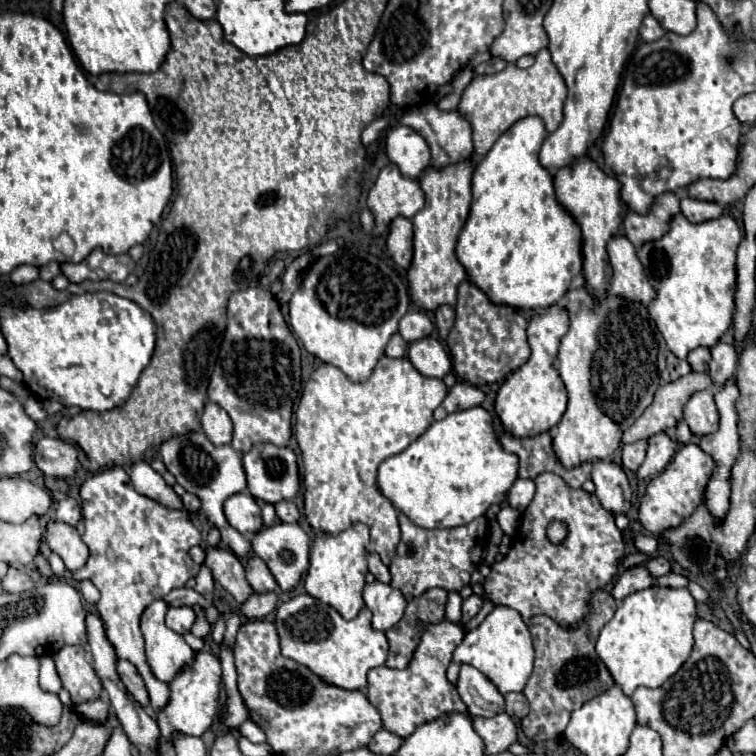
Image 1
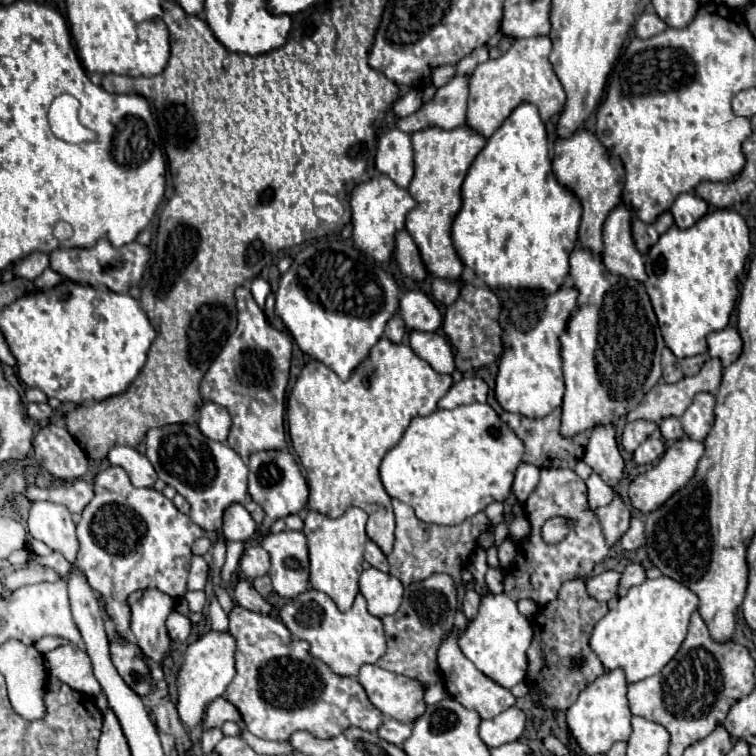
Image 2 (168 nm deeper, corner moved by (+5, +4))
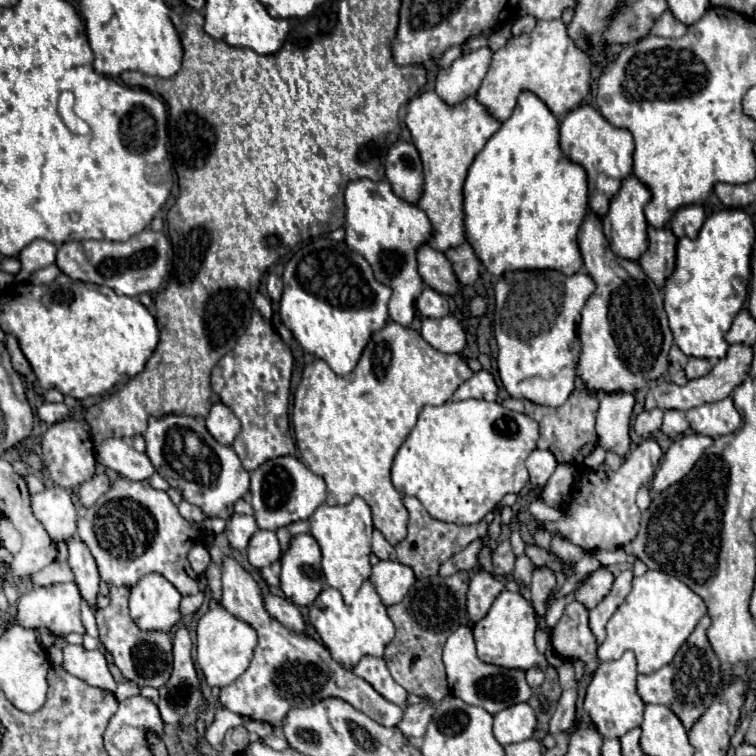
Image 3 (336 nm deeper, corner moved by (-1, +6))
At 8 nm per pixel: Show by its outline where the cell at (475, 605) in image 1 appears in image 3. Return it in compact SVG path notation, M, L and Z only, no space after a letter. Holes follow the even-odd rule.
M486 570L476 572L476 576L470 580L468 602L466 602L468 618L470 618L472 624L480 622L488 614L492 602L496 600L496 596L502 590L504 590L504 582L498 576L490 574Z

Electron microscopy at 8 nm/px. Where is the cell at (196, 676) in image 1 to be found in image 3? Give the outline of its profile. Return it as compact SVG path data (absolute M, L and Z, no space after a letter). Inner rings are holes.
M212 606L200 620L196 628L196 660L198 666L202 668L208 686L228 686L232 684L250 664L254 648L258 644L258 634L256 630L232 616L224 606Z

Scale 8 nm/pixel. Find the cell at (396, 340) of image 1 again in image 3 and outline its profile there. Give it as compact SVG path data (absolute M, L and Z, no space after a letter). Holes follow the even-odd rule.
M386 180L350 182L344 192L344 206L344 240L348 248L352 248L352 252L358 252L368 260L380 284L392 288L392 298L388 302L390 318L402 326L410 326L416 314L416 296L420 296L420 292L426 286L422 276L418 274L416 252L420 246L428 244L434 234L428 216L418 206L412 206L398 198Z

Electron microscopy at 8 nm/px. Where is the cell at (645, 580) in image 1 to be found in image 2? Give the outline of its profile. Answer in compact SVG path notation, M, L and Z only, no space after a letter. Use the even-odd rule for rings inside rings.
M606 570L600 576L592 576L586 580L588 594L596 600L602 602L612 602L618 598L618 582L620 582L620 572L616 570Z

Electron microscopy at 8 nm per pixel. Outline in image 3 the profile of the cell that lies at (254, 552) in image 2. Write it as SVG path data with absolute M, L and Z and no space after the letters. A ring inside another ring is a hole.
M256 530L248 544L248 560L256 568L270 566L280 558L280 544L274 530Z

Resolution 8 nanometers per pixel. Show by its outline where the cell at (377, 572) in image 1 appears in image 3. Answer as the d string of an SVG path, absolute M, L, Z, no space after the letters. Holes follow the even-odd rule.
M374 530L374 536L372 536L372 552L380 560L394 560L396 558L394 546L384 538L384 534L380 530Z

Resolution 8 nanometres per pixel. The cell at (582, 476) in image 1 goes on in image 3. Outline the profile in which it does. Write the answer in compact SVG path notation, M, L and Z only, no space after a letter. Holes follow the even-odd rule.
M578 384L574 388L574 392L570 394L568 402L560 408L548 408L548 406L532 404L530 400L524 400L524 398L520 398L520 400L506 398L502 402L502 406L534 418L540 424L538 448L550 450L556 456L556 460L562 462L562 464L580 466L584 462L584 456L588 452L592 452L598 444L598 436L596 436L596 430L594 430L594 420L596 420L596 412L598 412L598 396L594 392L586 392L584 384Z

